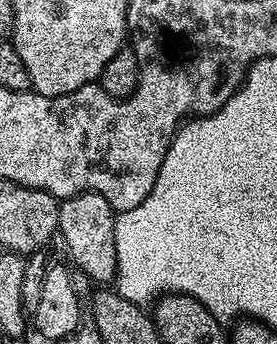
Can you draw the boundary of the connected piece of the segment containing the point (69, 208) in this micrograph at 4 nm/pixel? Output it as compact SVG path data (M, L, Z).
M79 193L60 201L58 233L61 238L64 236L64 245L68 248L67 260L87 277L89 282L112 283L116 280L118 253L114 247L114 227L117 216L110 203L106 203L106 199L102 199L102 195L97 193Z

